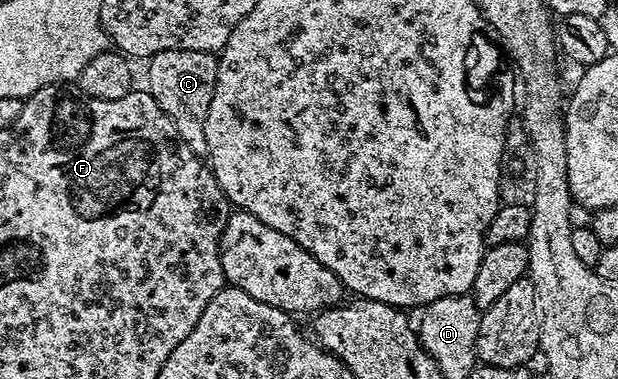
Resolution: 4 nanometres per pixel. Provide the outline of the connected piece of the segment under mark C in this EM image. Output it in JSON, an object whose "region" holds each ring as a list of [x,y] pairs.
{"region":[[[163,50],[148,57],[149,84],[147,90],[155,102],[171,118],[179,138],[198,158],[208,157],[207,110],[211,110],[211,98],[215,98],[218,57],[212,52],[199,50]]]}

